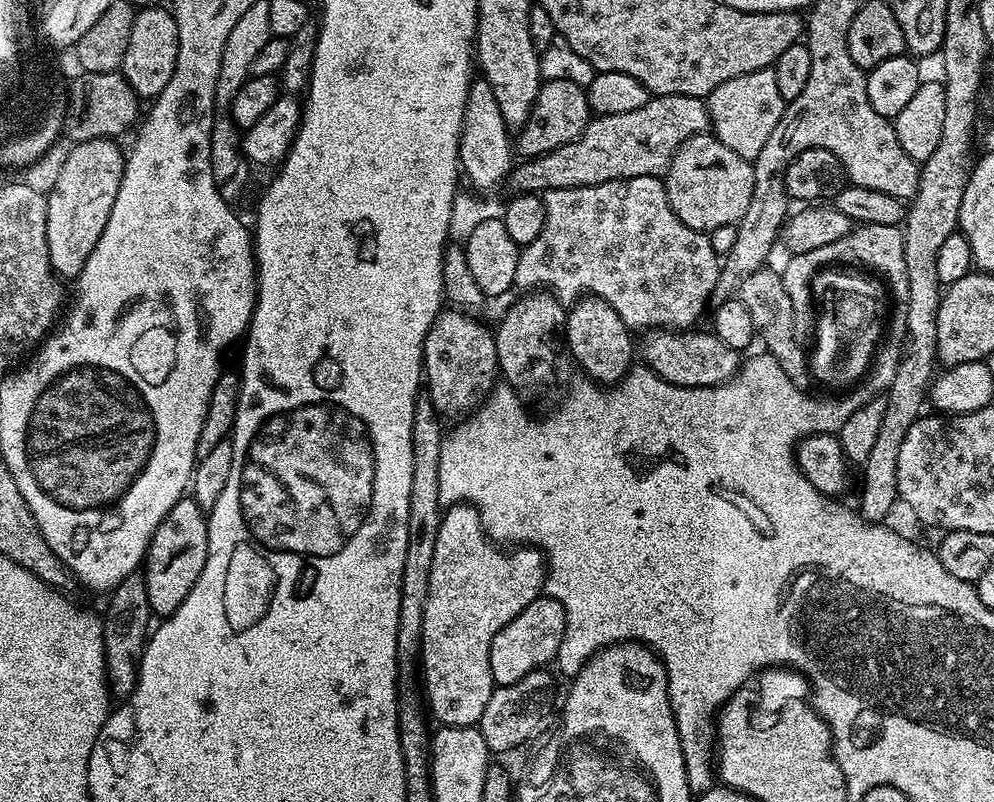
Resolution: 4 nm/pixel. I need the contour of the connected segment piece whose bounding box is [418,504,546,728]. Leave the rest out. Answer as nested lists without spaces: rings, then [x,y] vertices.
[[[453,504],[441,515],[440,529],[438,530],[438,546],[434,546],[434,563],[430,566],[430,590],[426,590],[426,610],[422,618],[420,658],[418,661],[419,667],[422,669],[422,688],[426,693],[427,707],[435,719],[436,716],[440,719],[439,723],[441,725],[462,726],[463,728],[479,725],[482,718],[482,710],[486,710],[486,702],[490,702],[490,694],[494,687],[492,683],[492,671],[490,670],[490,646],[492,645],[494,634],[498,634],[498,630],[502,630],[502,626],[506,626],[506,622],[518,618],[518,614],[522,614],[522,610],[526,610],[526,606],[530,606],[530,602],[534,602],[539,598],[545,591],[545,588],[546,561],[544,553],[539,548],[516,546],[511,550],[505,550],[484,533],[484,527],[480,521],[478,510],[470,504]]]

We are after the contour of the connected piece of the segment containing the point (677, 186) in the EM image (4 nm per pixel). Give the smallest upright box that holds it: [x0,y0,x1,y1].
[662,134,754,234]

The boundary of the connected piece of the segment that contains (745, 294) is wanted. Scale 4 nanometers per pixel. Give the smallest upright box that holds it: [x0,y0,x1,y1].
[738,266,814,391]

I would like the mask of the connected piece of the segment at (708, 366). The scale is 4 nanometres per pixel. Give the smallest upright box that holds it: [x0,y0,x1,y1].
[643,330,742,388]

